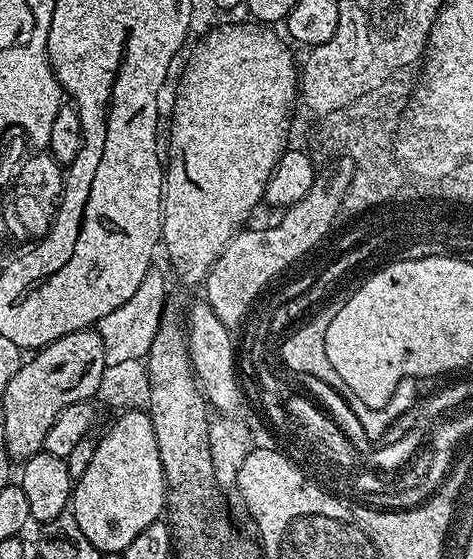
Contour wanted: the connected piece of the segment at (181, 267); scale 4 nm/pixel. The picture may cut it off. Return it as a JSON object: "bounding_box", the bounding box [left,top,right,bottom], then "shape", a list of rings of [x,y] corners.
{"bounding_box":[161,20,301,286],"shape":[[[248,20],[242,22],[241,24],[233,24],[231,22],[227,26],[219,26],[215,30],[210,30],[208,34],[202,35],[202,37],[198,39],[199,47],[197,47],[196,50],[192,52],[191,59],[188,60],[187,67],[184,68],[183,75],[181,75],[179,78],[179,87],[177,87],[175,90],[175,107],[173,107],[171,110],[171,155],[169,155],[168,158],[166,155],[165,177],[163,179],[163,237],[161,239],[161,246],[164,251],[167,249],[167,258],[169,261],[171,261],[171,266],[173,269],[175,269],[176,276],[179,277],[180,280],[183,281],[187,286],[195,286],[198,284],[198,282],[200,285],[200,283],[206,279],[207,274],[211,270],[211,266],[214,264],[217,258],[221,256],[221,252],[224,250],[224,248],[227,247],[229,242],[233,240],[235,234],[244,229],[244,227],[246,227],[248,223],[252,221],[250,220],[251,213],[253,213],[254,210],[258,208],[258,206],[261,206],[261,203],[263,202],[263,194],[267,191],[267,185],[269,184],[269,180],[271,179],[272,174],[275,173],[275,166],[281,160],[283,151],[288,149],[289,146],[291,118],[292,113],[296,107],[297,95],[300,91],[301,74],[297,69],[297,62],[295,66],[294,56],[291,55],[290,48],[292,49],[292,47],[288,45],[288,43],[284,41],[282,37],[279,39],[278,36],[275,35],[271,30],[274,29],[272,29],[270,25],[264,24],[262,22],[256,22],[254,20]]]}

